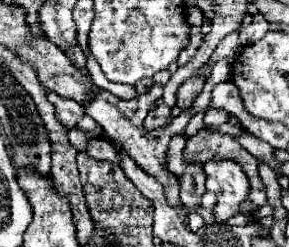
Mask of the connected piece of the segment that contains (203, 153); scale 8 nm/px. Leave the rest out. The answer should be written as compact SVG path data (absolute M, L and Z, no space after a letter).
M201 129L197 135L187 139L185 159L197 165L205 165L207 161L225 161L225 159L237 161L247 173L249 183L253 187L247 201L240 206L239 213L247 215L255 207L258 208L267 203L267 191L257 171L259 161L251 153L247 153L231 135L219 135L219 133Z

